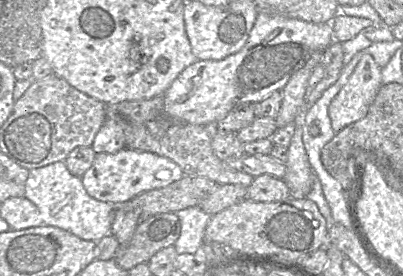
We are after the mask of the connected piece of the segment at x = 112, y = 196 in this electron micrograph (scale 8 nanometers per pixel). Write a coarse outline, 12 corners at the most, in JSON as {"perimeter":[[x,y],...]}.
{"perimeter":[[123,148],[96,153],[82,183],[122,204],[183,176],[169,158]]}

